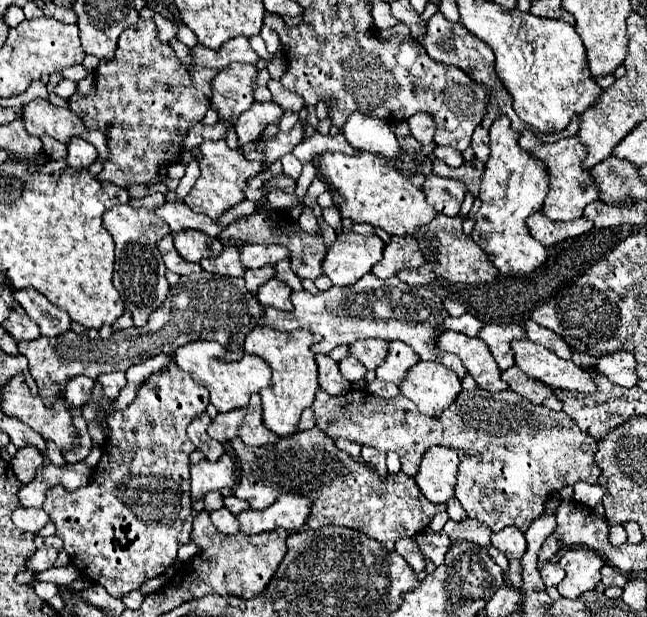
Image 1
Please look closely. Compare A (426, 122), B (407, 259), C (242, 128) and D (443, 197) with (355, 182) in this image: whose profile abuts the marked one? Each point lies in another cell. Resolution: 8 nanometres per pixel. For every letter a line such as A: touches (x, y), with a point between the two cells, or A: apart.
A: apart
B: touches (402, 235)
C: apart
D: touches (427, 202)

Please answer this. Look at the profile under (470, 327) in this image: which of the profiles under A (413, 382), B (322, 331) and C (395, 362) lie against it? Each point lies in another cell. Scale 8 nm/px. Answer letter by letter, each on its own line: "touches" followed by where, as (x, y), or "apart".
A: apart
B: touches (443, 322)
C: apart

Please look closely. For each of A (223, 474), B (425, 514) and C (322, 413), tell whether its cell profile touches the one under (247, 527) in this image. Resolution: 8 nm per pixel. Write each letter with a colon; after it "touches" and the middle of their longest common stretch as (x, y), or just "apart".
A: apart
B: touches (293, 493)
C: apart

